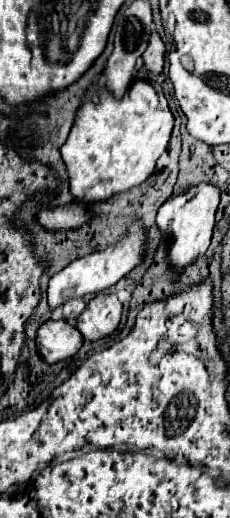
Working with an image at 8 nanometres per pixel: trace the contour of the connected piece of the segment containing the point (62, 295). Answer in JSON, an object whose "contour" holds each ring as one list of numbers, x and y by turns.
{"contour":[[135,221,135,223,129,225,127,237,123,237,119,243,115,243,115,245,103,249,103,251,95,251,95,253,91,253,87,257,75,259,63,271,59,271,57,275,53,275,49,279,49,289,47,289,49,309,61,307,67,299,85,297,85,295,97,295,97,293,109,289,121,277,125,277,137,263,141,263,143,255,145,255,145,235,143,235,143,227]]}

